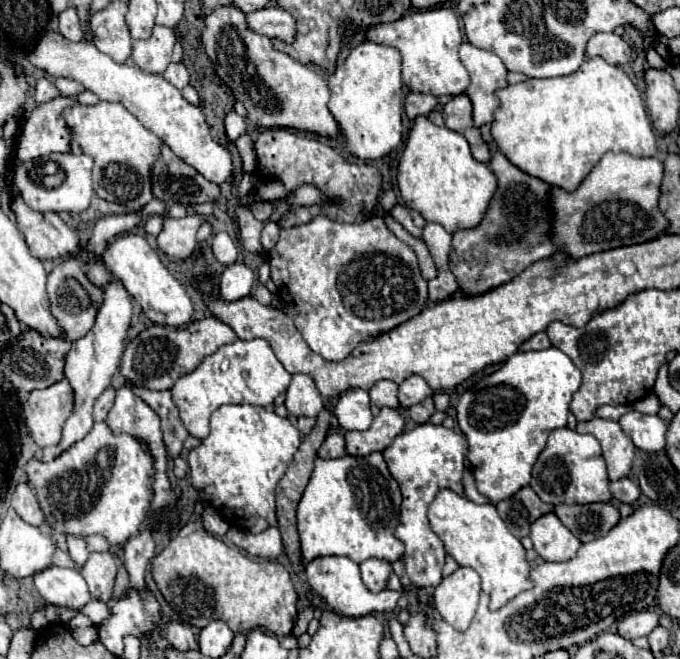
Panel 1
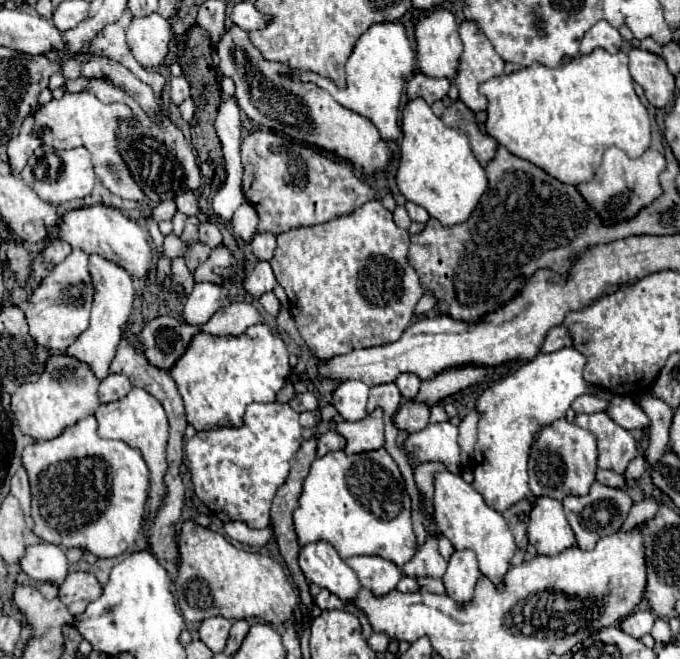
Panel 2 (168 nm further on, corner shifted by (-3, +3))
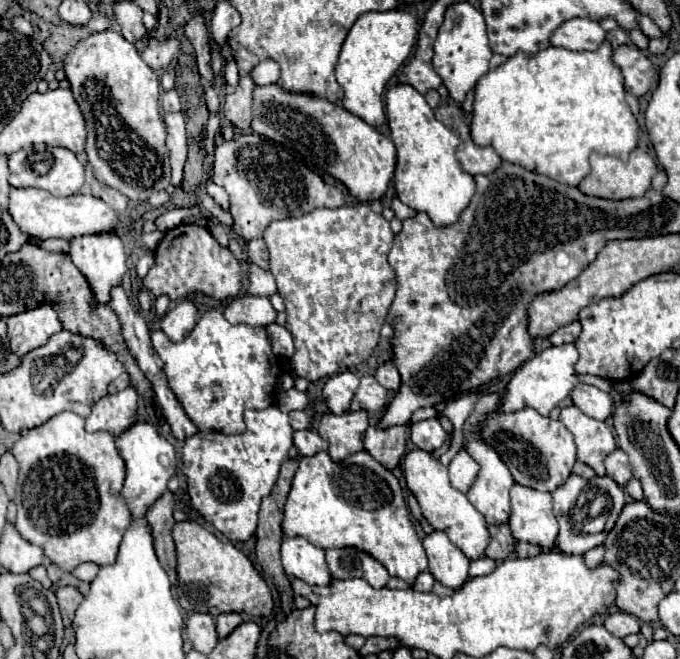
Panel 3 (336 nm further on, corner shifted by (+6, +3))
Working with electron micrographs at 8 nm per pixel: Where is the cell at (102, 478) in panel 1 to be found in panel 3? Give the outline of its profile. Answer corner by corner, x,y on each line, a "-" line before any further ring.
61,412
49,418
45,424
27,430
11,448
19,462
19,484
17,484
17,532
31,544
43,548
45,558
59,566
63,572
73,572
83,562
97,566
113,564
123,532
129,528
131,514
123,498
119,496
125,482
125,462
119,456
113,434
109,432
85,432
85,418
75,412

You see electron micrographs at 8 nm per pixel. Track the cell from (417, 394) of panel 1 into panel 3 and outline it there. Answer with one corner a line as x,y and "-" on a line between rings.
385,362
385,364
381,364
377,370
375,370
375,380
381,384
381,386
385,386
387,390
397,390
399,388
399,384
401,384
401,378
399,378
399,372
397,372
397,368
391,364
391,362

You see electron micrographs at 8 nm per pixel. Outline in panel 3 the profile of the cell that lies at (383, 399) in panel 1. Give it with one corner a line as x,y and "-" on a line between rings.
363,376
357,388
357,396
353,398
351,410
365,410
369,412
369,416
375,416
385,408
385,404
387,390
373,376

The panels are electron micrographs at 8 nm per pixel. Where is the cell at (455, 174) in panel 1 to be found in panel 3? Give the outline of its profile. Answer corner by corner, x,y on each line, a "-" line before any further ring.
411,84
391,86
385,94
385,104
389,134
397,148
395,190
399,200
417,212
427,212
437,226
455,224
475,194
473,176
465,174
455,158
459,146
457,134
435,118
425,96
419,94

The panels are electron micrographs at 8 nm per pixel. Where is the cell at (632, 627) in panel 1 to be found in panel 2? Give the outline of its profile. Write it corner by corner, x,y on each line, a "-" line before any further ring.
650,610
632,612
630,616
626,616
620,622
620,628
634,638
642,638
644,634
648,634
652,630
652,626
654,626
654,614

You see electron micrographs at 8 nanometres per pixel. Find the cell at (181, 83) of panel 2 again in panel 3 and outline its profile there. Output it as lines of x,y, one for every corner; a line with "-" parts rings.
169,90
169,92
163,92
161,96
161,108
165,112
179,112
181,106
179,106
179,96
175,90

